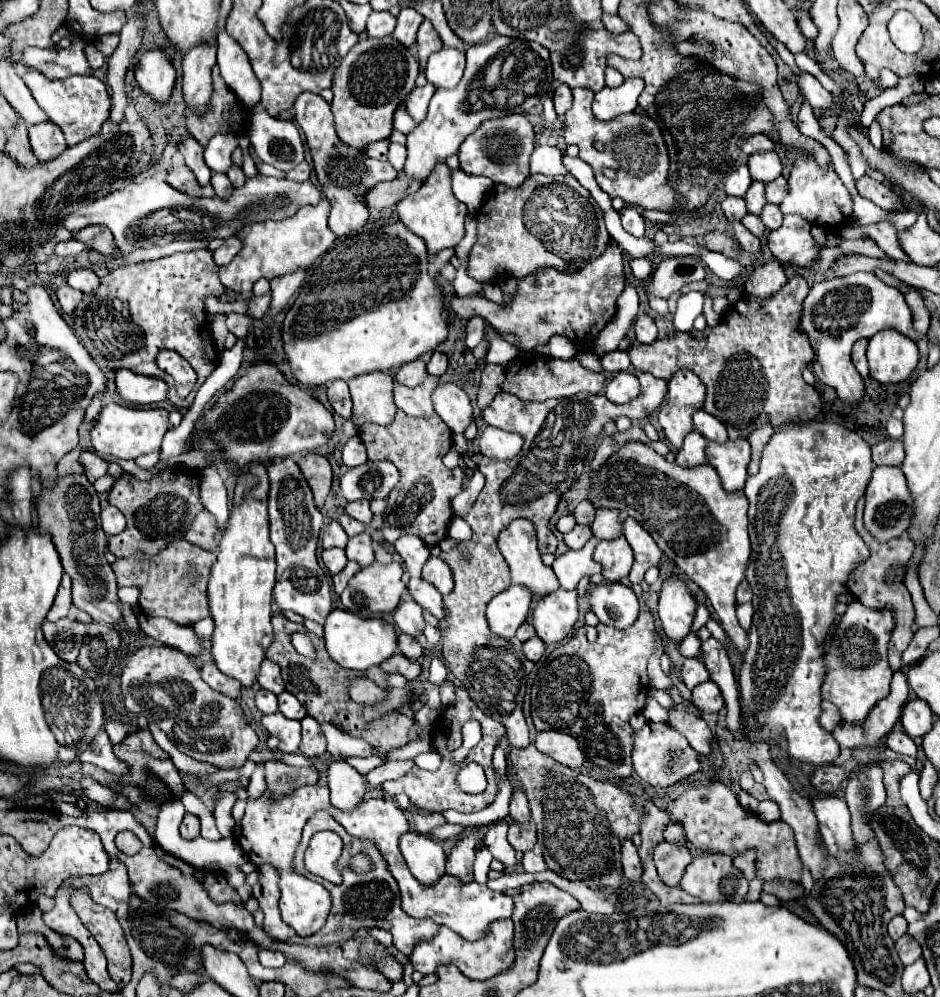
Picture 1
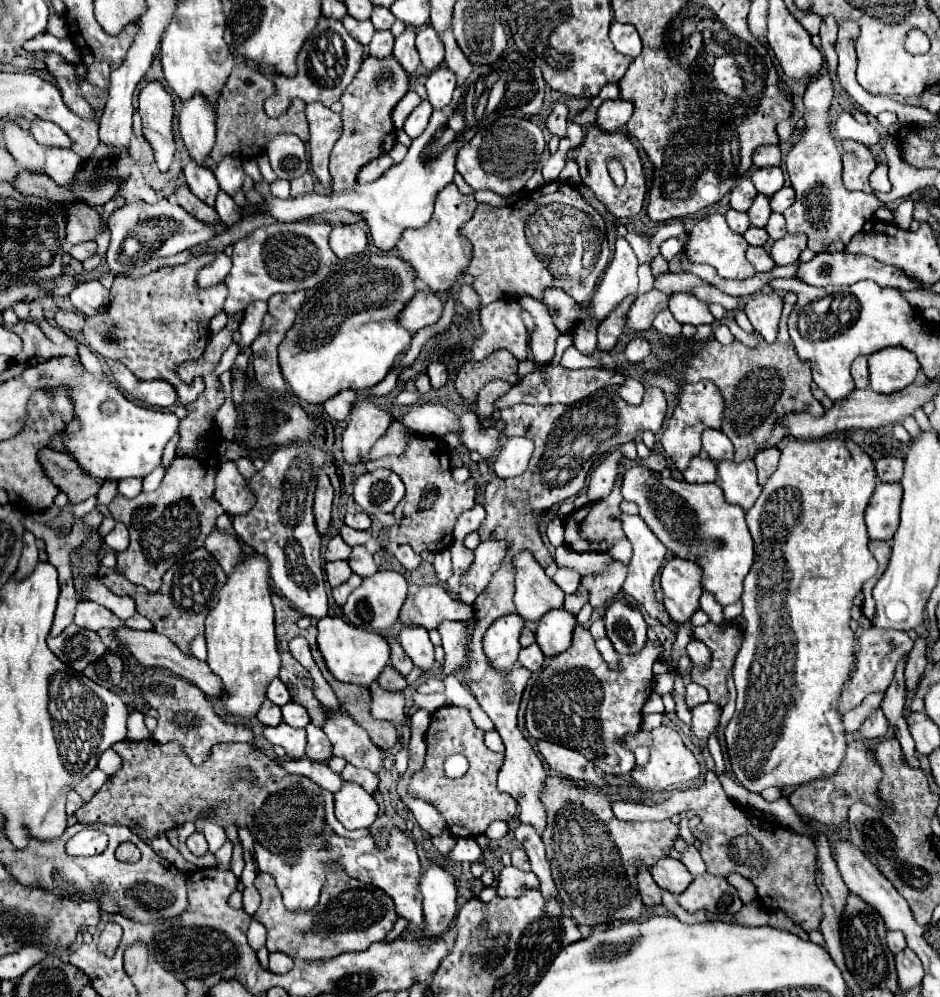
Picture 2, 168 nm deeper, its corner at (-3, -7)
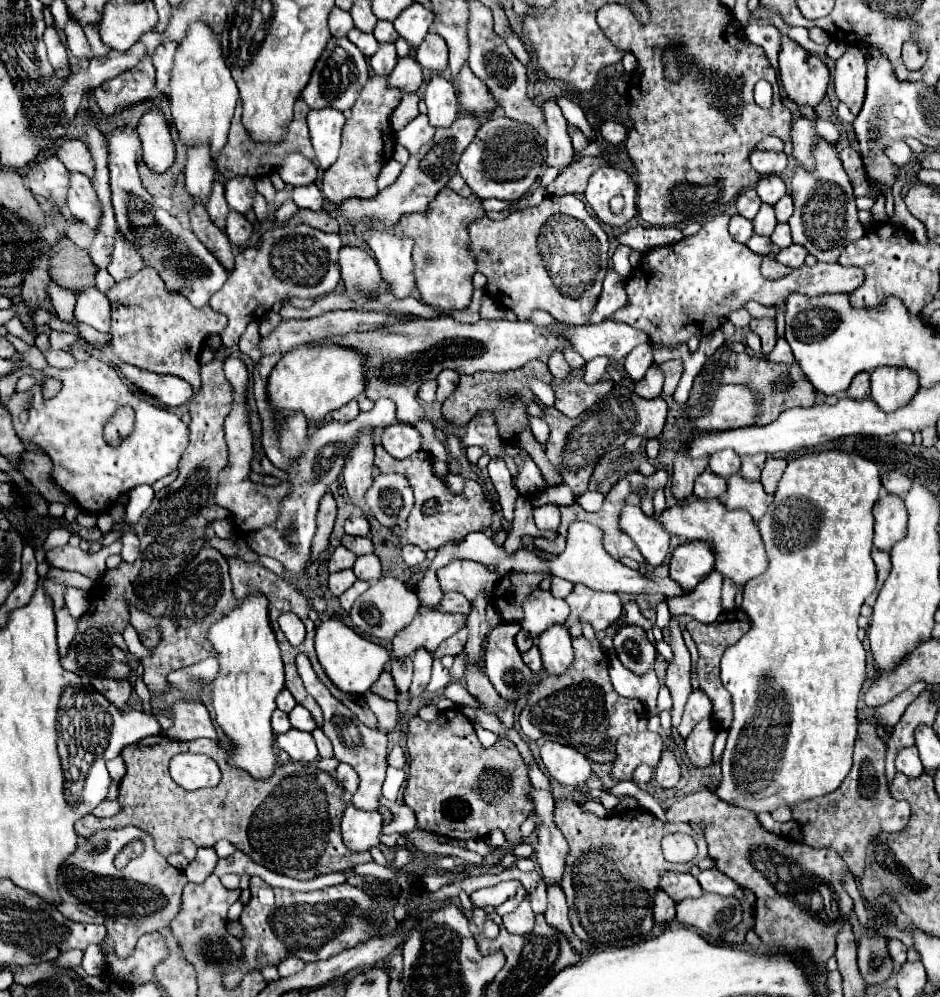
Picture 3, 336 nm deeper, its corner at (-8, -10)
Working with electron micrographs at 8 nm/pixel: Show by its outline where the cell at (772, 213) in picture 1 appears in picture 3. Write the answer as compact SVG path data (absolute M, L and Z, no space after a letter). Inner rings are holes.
M778 224L772 232L772 242L778 246L778 248L786 248L792 244L792 238L790 238L790 226L788 224Z

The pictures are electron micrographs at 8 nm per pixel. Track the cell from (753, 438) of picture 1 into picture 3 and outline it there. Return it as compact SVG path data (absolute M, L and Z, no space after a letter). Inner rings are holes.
M768 456L766 464L764 464L764 470L762 470L762 478L760 482L764 484L764 490L768 494L774 494L776 492L776 486L782 478L782 472L786 468L786 460L784 458L774 458L774 456Z

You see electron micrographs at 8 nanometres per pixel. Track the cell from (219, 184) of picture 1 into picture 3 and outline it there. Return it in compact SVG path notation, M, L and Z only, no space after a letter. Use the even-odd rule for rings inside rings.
M230 210L228 220L226 220L226 234L234 246L246 244L252 236L252 224L246 220L244 214Z

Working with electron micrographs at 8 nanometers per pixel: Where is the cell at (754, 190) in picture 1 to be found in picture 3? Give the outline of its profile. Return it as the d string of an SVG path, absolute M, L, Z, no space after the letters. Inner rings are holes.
M762 204L756 218L752 220L754 224L754 232L760 236L770 236L774 232L774 226L778 224L776 216L774 216L774 208L770 204Z

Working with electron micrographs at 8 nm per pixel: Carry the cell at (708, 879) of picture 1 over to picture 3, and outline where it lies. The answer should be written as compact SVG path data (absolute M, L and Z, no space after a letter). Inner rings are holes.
M704 892L700 898L688 898L676 904L676 918L698 928L702 934L720 940L720 934L732 930L742 920L742 906L734 896Z

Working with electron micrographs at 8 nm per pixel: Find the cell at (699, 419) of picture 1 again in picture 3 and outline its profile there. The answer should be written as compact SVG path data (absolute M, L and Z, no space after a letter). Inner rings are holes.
M730 450L714 452L714 456L710 456L710 470L718 476L728 478L728 476L740 472L740 456Z

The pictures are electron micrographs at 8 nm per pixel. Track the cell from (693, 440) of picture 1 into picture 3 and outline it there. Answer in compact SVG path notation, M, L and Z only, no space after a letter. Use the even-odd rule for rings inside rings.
M704 470L694 482L694 494L698 498L720 498L726 492L726 478L712 476L710 470Z

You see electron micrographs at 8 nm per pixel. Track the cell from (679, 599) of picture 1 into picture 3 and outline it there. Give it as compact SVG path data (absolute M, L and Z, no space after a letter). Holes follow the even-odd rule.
M704 542L680 544L670 560L670 578L690 594L714 570L714 554Z

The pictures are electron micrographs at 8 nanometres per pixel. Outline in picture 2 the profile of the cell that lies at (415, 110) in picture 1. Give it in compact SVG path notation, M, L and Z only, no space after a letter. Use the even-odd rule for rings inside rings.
M423 101L423 103L407 117L407 121L405 121L405 125L403 125L403 131L405 131L411 139L419 137L419 135L425 131L431 113L433 113L433 107L429 107L429 101Z

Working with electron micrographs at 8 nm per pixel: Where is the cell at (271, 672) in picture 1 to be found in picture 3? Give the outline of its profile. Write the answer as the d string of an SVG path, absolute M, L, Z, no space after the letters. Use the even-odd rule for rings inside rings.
M282 688L280 694L278 694L278 698L276 698L276 704L278 704L278 708L280 708L282 712L288 714L288 712L296 706L296 700L294 700L294 696L292 696L286 688Z

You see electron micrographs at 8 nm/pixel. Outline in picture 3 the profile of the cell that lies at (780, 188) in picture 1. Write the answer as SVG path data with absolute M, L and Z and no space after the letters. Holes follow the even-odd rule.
M790 194L782 196L782 198L778 200L778 204L774 206L778 222L788 222L788 218L792 216L792 208L794 208L794 206L792 206L792 196L790 196Z

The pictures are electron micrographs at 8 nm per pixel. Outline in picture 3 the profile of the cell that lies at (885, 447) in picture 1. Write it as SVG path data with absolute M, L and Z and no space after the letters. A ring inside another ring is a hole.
M892 470L892 472L886 472L886 474L882 476L882 486L884 486L890 494L902 496L902 494L906 494L906 492L910 490L912 480L910 480L906 474Z

